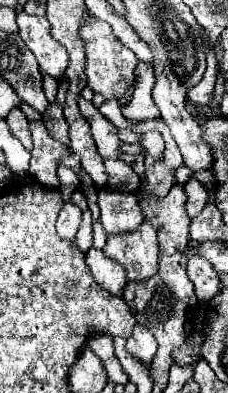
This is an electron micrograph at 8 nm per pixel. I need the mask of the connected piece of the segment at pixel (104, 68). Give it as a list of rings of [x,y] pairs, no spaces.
[[[96,19],[82,25],[82,37],[86,41],[88,87],[106,99],[122,99],[130,89],[136,87],[136,81],[138,81],[136,73],[134,73],[136,65],[138,65],[136,55],[114,37],[112,27],[108,27],[106,23],[96,21]]]

